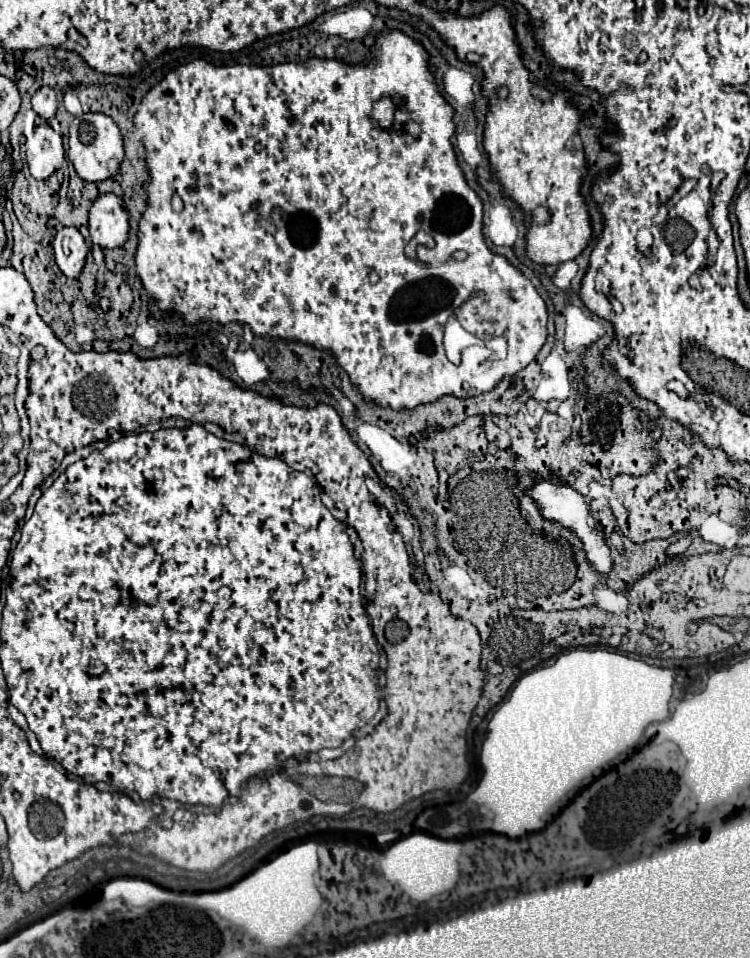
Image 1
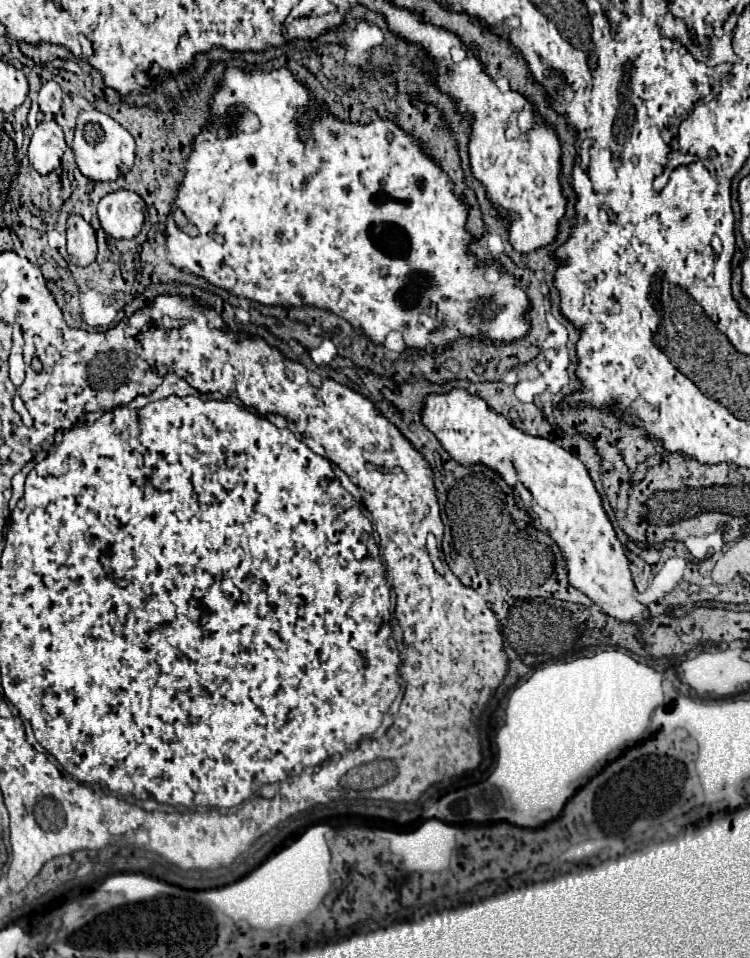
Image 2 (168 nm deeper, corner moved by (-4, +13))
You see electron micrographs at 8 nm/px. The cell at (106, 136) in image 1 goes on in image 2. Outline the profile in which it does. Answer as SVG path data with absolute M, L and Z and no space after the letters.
M96 108L80 112L72 150L74 150L76 164L78 164L80 172L92 182L116 180L118 176L124 176L126 172L130 172L134 166L134 138L132 138L132 134L124 126L120 126L116 120L112 120L110 116L102 114Z

